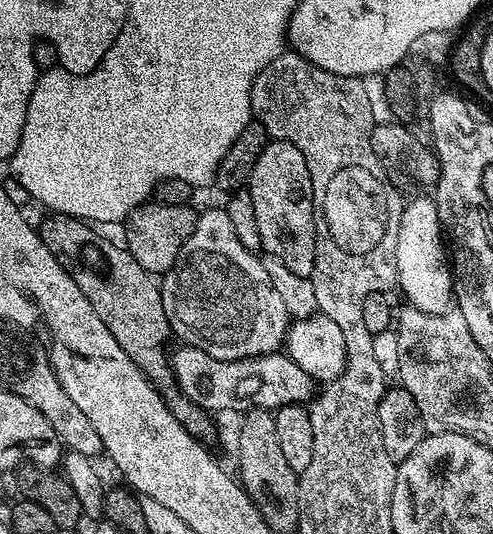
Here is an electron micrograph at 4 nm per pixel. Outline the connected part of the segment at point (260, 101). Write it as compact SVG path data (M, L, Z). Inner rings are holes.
M285 51L279 57L273 59L254 79L252 90L250 91L250 107L252 108L255 124L262 126L268 132L271 140L294 143L294 147L298 147L298 151L302 151L302 159L306 159L306 171L310 171L310 183L312 184L312 203L316 206L318 221L323 232L324 229L328 232L328 237L320 235L316 238L316 258L314 259L311 276L314 283L314 296L318 298L319 312L325 317L334 319L344 330L348 331L344 334L348 350L355 350L356 345L370 344L371 341L374 341L374 334L366 331L366 326L362 323L362 299L366 299L366 295L388 293L391 290L391 285L393 288L397 284L398 227L402 219L405 202L400 201L400 193L392 186L393 178L390 176L389 170L385 169L384 164L378 159L378 155L374 155L372 150L372 126L374 122L370 115L370 99L366 99L366 87L363 80L358 77L343 77L342 75L334 75L330 71L322 71L322 67L310 63L301 53Z

